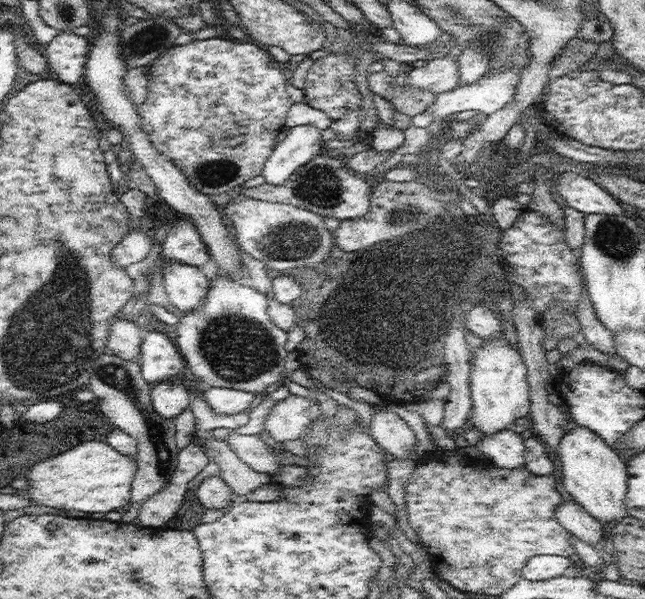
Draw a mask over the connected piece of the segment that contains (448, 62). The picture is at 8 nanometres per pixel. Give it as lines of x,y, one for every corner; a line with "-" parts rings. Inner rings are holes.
447,55
443,59
428,60
425,67
413,67
408,73
406,84
410,88
421,88
439,95
456,88
459,80
457,61

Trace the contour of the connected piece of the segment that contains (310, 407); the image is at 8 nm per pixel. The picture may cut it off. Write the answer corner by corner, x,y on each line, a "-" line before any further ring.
293,393
274,405
264,422
267,436
278,442
303,440
309,424
320,416
319,403

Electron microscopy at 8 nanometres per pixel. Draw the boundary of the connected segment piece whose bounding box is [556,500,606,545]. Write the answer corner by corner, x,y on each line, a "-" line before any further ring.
562,500
556,507
556,516
559,523
572,533
574,538
583,540
589,545
603,542
606,536
604,524
574,500
570,502

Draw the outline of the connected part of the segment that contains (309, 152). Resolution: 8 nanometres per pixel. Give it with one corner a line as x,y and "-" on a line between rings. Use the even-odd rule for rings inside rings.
303,124
292,127
286,138
274,147
261,175
268,184
284,184
300,166
322,154
323,146
321,130
317,126

